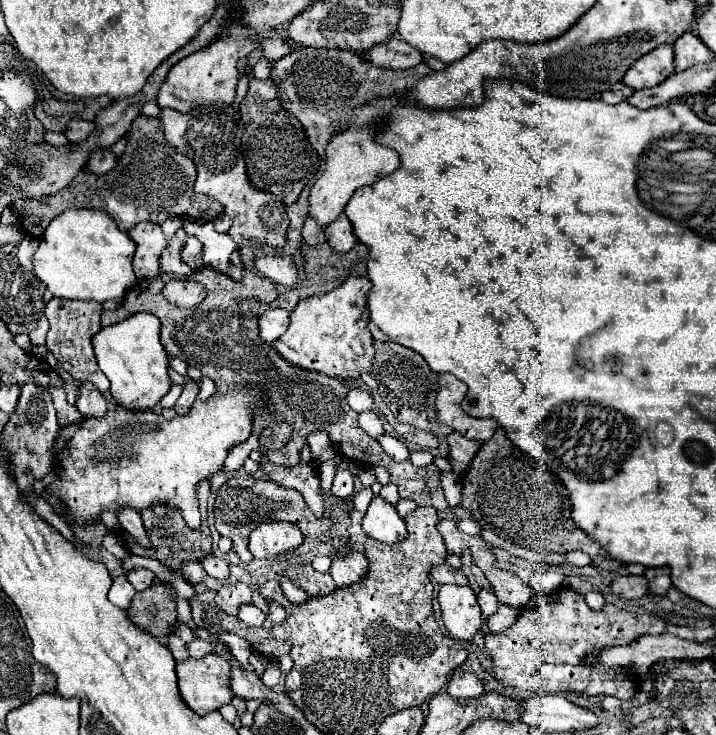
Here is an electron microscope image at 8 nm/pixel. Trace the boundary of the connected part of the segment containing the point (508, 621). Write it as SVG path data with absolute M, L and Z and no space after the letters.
M500 603L500 605L498 605L498 609L496 609L496 613L488 617L486 625L488 625L490 633L502 633L504 629L508 629L510 625L514 625L514 623L516 623L518 615L520 615L520 611L518 611L518 609L512 609L512 607L508 607L508 605Z

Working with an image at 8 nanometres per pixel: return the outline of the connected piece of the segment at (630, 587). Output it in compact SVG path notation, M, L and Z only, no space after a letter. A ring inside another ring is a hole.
M626 575L626 577L616 577L610 583L612 593L624 597L624 599L638 599L642 595L648 593L646 589L646 579L638 577L638 575Z

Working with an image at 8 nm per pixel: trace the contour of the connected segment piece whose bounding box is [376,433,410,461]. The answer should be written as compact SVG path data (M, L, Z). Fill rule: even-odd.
M384 433L384 435L380 435L376 441L382 445L382 449L384 449L394 461L406 461L406 459L410 457L408 447L406 447L398 437L392 437L392 435Z

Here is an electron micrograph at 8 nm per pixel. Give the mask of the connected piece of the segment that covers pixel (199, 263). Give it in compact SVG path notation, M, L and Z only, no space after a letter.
M190 235L190 237L186 239L184 249L182 249L182 259L184 259L192 269L202 269L202 267L204 267L202 255L204 255L204 247L200 247L200 241L198 241L198 239L192 239L192 235Z

